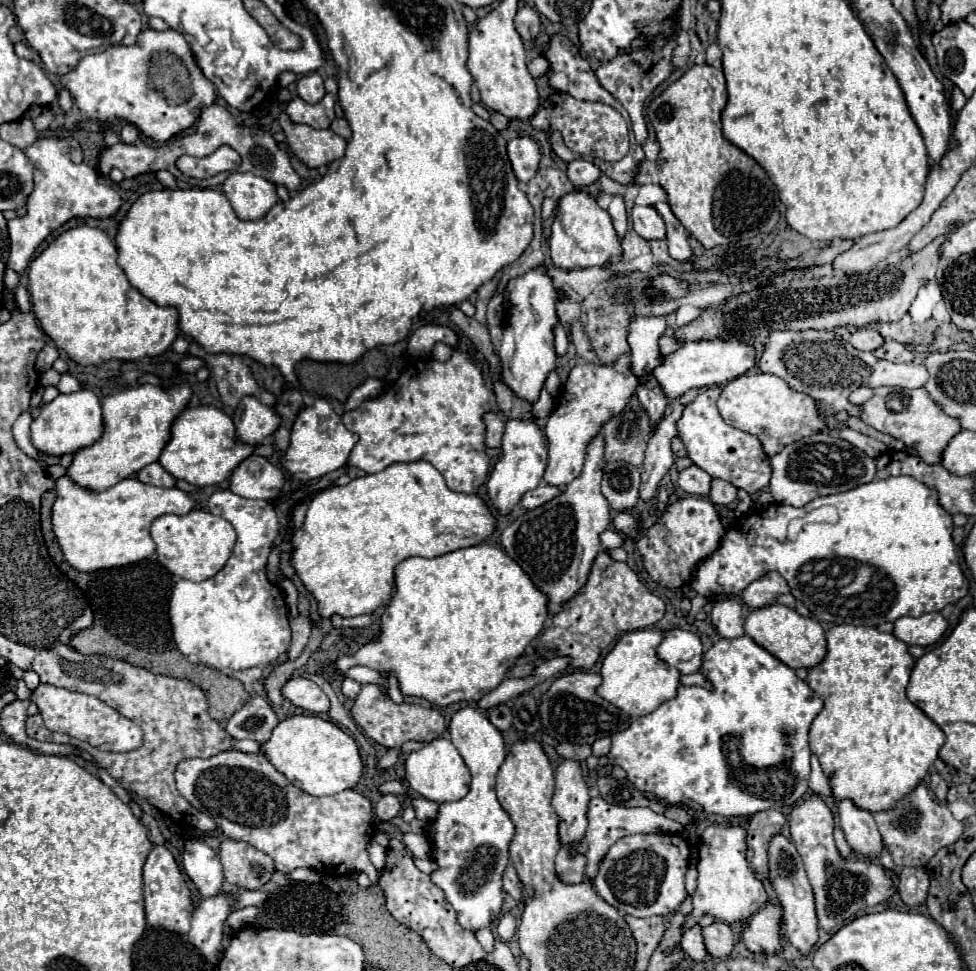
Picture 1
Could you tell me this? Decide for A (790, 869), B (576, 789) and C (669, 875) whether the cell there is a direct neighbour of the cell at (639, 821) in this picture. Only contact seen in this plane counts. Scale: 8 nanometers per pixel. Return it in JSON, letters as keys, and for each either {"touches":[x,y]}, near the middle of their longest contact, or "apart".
{"A":"apart","B":{"touches":[587,818]},"C":{"touches":[628,835]}}

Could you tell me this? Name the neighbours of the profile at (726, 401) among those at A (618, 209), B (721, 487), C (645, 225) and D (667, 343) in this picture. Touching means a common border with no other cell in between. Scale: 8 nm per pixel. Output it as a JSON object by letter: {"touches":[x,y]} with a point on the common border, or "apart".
{"A":"apart","B":"apart","C":"apart","D":"apart"}

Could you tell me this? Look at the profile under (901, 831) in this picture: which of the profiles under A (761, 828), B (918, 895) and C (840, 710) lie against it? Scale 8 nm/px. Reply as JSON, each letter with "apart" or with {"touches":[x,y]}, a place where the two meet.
{"A":"apart","B":{"touches":[911,866]},"C":{"touches":[899,800]}}

